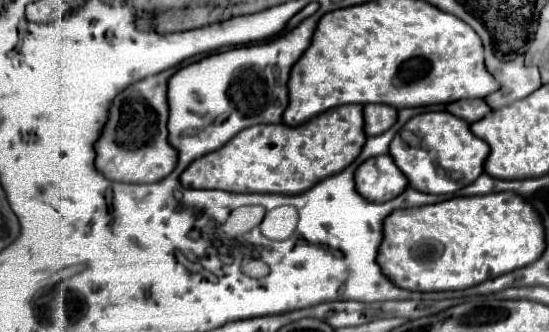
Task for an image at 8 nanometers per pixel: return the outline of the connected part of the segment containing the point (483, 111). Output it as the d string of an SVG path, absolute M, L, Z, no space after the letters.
M461 99L457 103L449 103L447 111L451 115L457 115L459 119L467 119L467 123L473 123L487 115L491 109L485 103L485 99Z

